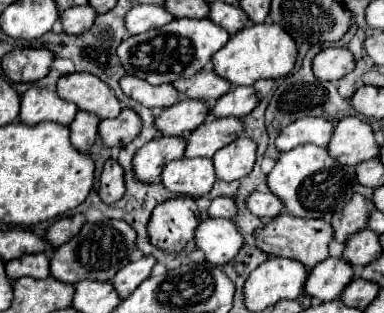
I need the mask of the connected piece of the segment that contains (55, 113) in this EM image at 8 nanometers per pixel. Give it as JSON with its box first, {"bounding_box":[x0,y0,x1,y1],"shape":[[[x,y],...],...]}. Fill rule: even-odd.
{"bounding_box":[20,86,78,124],"shape":[[[32,86],[24,92],[22,104],[20,104],[20,120],[24,124],[38,124],[44,120],[58,122],[58,124],[72,124],[78,108],[62,98],[54,90]]]}

